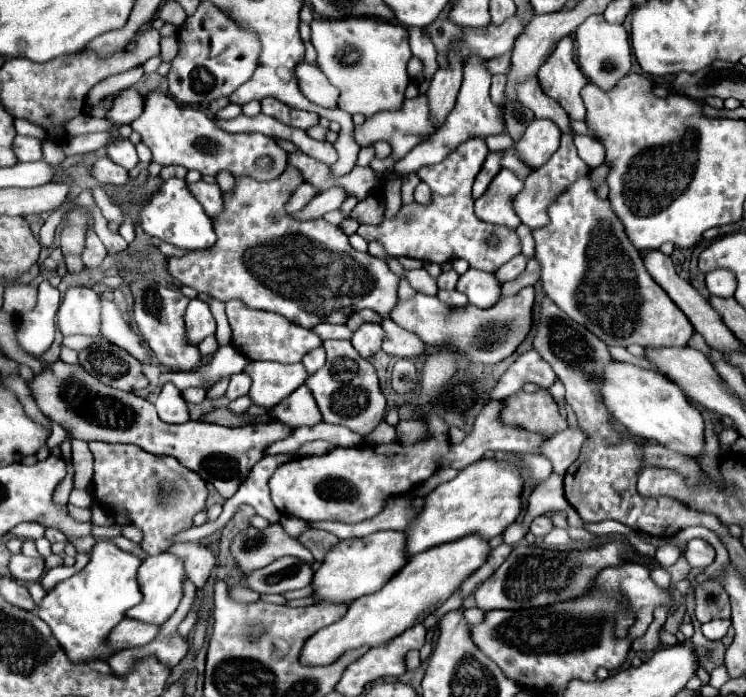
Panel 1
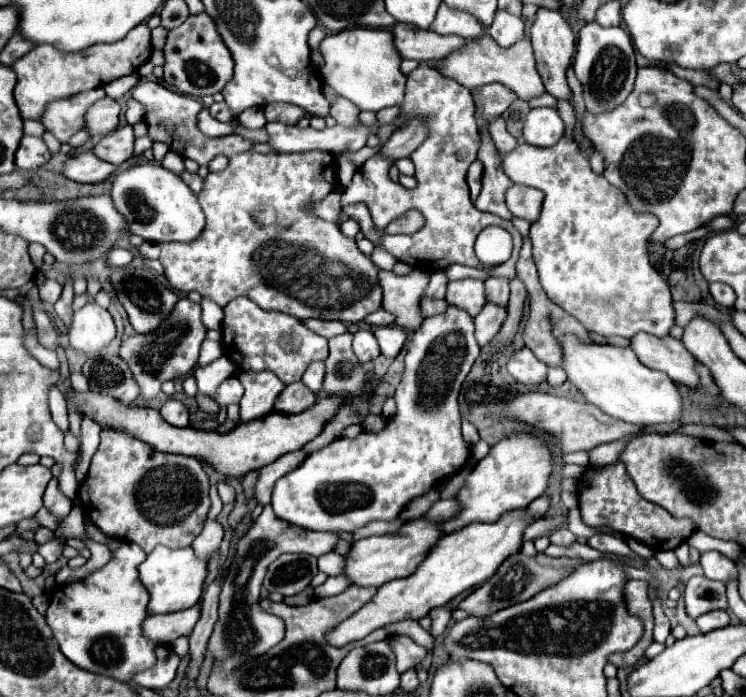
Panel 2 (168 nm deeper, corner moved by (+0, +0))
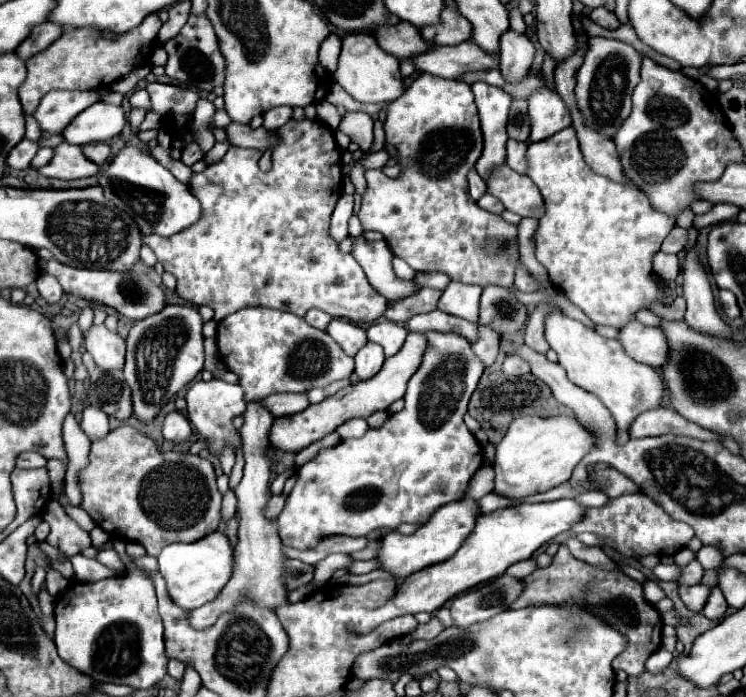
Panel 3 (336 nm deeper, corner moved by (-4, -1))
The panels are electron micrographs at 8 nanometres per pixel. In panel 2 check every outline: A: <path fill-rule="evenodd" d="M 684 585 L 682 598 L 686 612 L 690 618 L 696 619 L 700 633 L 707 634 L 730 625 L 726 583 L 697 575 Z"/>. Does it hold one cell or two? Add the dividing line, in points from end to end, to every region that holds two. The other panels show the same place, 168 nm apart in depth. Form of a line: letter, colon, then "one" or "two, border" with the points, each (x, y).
A: two, border (727, 611), (723, 609), (708, 611), (695, 618)

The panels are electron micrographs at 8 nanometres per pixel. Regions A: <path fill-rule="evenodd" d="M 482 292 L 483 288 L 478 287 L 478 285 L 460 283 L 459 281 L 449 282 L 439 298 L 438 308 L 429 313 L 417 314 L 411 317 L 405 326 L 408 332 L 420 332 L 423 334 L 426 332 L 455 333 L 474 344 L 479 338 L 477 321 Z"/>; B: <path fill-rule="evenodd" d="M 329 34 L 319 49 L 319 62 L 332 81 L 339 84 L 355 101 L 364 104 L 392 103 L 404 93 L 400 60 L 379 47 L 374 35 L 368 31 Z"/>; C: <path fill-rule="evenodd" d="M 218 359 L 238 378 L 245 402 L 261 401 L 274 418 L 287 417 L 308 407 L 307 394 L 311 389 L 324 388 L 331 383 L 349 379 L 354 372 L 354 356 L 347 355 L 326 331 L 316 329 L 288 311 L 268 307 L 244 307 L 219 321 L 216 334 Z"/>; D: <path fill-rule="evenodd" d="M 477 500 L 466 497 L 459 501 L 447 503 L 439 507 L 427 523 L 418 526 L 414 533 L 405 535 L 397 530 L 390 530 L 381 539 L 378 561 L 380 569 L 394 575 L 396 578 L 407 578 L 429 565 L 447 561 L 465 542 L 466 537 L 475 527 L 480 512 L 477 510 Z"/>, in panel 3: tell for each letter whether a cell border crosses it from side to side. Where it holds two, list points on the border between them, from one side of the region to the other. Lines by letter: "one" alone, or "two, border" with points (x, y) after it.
A: two, border (437, 308), (454, 316), (476, 322)
B: two, border (341, 35), (341, 47), (337, 65), (330, 76)
C: two, border (306, 394), (302, 392), (273, 393), (260, 400)
D: one

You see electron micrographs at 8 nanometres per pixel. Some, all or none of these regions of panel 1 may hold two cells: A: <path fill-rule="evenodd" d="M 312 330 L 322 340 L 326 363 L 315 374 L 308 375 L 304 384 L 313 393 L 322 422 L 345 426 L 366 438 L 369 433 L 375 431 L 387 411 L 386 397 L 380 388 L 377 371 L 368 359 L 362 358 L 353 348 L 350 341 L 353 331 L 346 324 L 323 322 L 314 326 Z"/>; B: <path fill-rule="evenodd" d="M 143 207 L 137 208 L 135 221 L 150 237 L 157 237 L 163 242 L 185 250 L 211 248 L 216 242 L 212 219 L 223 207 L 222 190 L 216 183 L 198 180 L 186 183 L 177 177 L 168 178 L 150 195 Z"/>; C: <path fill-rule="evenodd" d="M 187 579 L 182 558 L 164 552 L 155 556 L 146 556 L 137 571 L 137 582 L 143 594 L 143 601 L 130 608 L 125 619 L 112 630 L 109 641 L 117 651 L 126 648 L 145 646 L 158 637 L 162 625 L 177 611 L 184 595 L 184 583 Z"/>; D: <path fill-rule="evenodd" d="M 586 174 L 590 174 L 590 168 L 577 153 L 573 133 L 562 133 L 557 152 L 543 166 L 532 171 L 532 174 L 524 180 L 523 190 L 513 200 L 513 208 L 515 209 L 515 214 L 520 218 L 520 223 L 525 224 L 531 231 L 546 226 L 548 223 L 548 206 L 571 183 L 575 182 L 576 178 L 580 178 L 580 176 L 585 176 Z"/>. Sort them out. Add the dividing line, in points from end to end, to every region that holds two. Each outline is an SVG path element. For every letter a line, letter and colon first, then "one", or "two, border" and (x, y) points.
A: two, border (349, 340), (330, 338), (322, 341)
B: two, border (188, 183), (187, 188), (189, 191), (199, 202), (204, 212), (212, 218)
C: two, border (126, 617), (144, 621), (161, 625)
D: one

